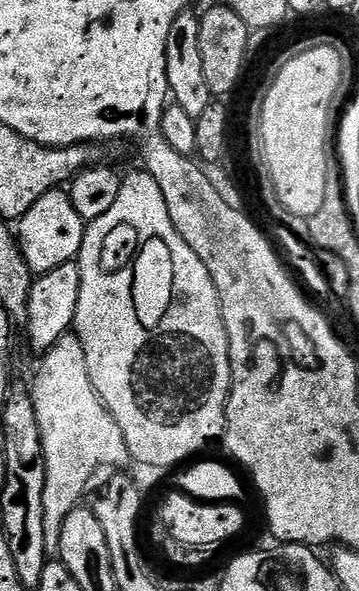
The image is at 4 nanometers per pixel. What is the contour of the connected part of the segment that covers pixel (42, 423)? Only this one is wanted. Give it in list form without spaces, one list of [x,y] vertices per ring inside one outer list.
[[[69,332],[64,335],[43,355],[44,358],[40,362],[40,372],[36,376],[36,383],[31,383],[30,391],[33,400],[33,410],[37,416],[38,432],[41,436],[41,452],[44,455],[45,464],[45,492],[42,494],[42,504],[45,506],[43,513],[43,528],[45,529],[45,552],[47,559],[55,559],[60,555],[60,529],[66,520],[66,516],[72,510],[77,509],[81,505],[80,502],[84,498],[84,493],[88,490],[88,485],[92,482],[92,477],[99,470],[116,470],[119,466],[129,465],[130,459],[128,449],[126,448],[126,440],[122,436],[122,428],[118,428],[118,424],[114,420],[114,416],[106,409],[104,403],[101,402],[98,392],[94,388],[94,384],[90,380],[90,372],[86,368],[86,352],[82,352],[82,344],[77,340],[75,333]]]

